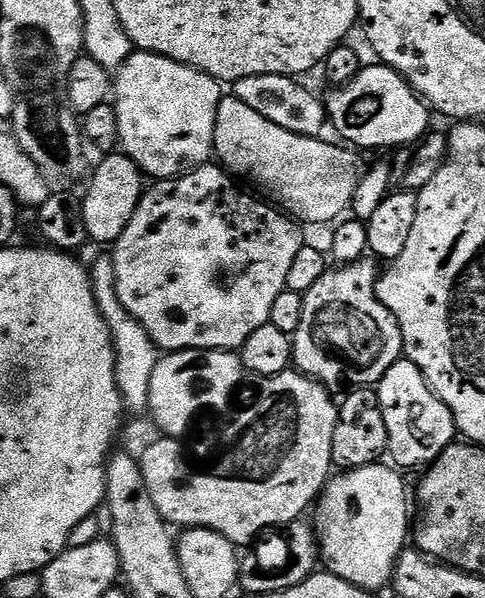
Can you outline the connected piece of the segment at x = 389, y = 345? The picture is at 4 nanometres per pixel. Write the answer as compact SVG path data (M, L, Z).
M360 259L342 267L328 268L327 273L321 275L321 279L317 279L317 283L313 283L313 287L303 294L301 327L297 327L293 334L293 365L298 372L315 378L321 385L334 387L348 381L351 387L378 386L385 371L389 371L389 367L393 367L393 363L404 356L401 327L389 307L375 298L376 262L367 260Z

